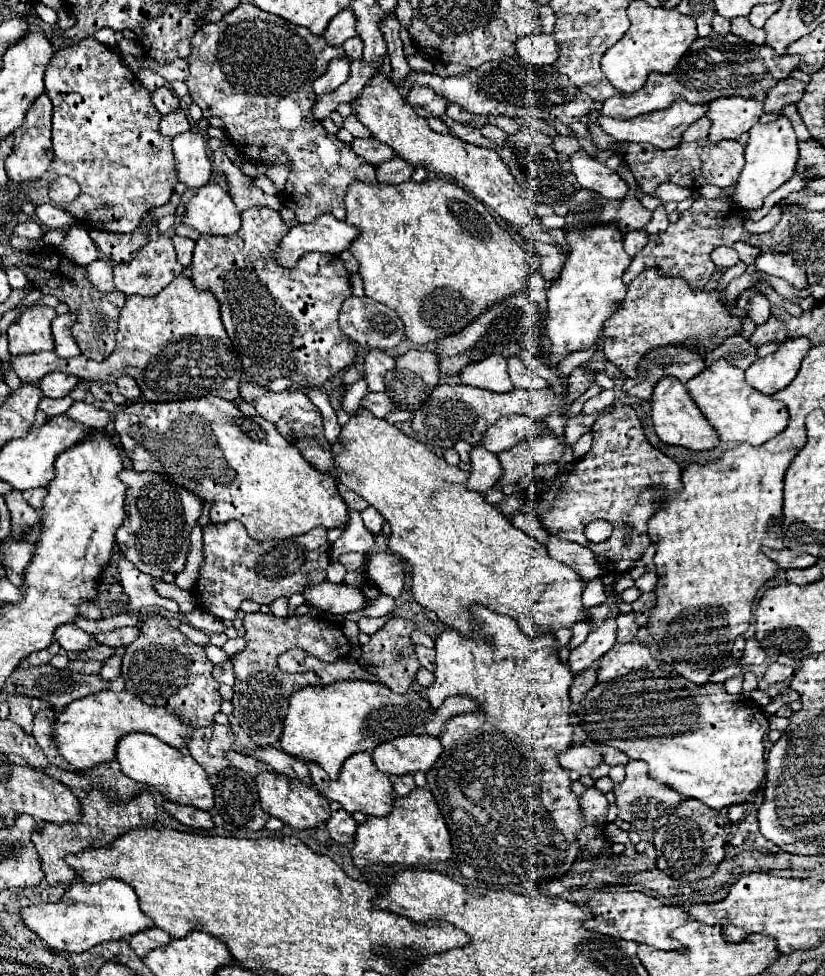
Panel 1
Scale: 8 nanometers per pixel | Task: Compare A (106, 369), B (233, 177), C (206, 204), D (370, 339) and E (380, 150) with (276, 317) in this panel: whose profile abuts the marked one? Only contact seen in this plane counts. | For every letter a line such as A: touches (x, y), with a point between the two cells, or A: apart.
A: touches (221, 322)
B: touches (261, 206)
C: touches (226, 235)
D: touches (339, 323)
E: apart

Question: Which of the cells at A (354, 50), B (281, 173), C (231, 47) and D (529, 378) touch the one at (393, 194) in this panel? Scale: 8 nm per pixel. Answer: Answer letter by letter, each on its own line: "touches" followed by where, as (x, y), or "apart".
A: apart
B: apart
C: touches (347, 189)
D: apart

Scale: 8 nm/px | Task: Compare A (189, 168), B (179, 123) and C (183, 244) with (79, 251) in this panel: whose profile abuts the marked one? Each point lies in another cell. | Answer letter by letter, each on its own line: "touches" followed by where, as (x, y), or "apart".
A: apart
B: apart
C: apart

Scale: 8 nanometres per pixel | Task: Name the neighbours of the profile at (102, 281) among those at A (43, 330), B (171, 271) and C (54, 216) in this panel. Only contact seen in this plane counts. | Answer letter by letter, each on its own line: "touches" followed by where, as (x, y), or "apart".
A: apart
B: touches (112, 276)
C: apart

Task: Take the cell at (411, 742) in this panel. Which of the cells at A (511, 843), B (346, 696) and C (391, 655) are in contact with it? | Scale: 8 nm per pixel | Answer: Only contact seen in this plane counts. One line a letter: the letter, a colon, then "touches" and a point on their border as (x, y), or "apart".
A: touches (438, 756)
B: touches (404, 735)
C: apart

